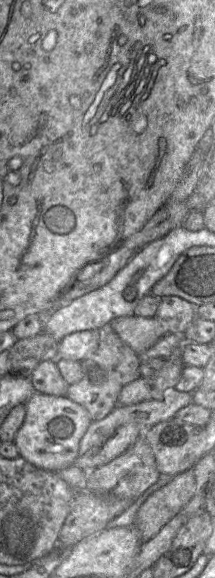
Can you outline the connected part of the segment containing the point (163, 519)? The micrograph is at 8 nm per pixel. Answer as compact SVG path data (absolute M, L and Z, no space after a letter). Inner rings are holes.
M195 465L150 496L140 508L135 526L143 542L149 541L192 499L195 487Z

